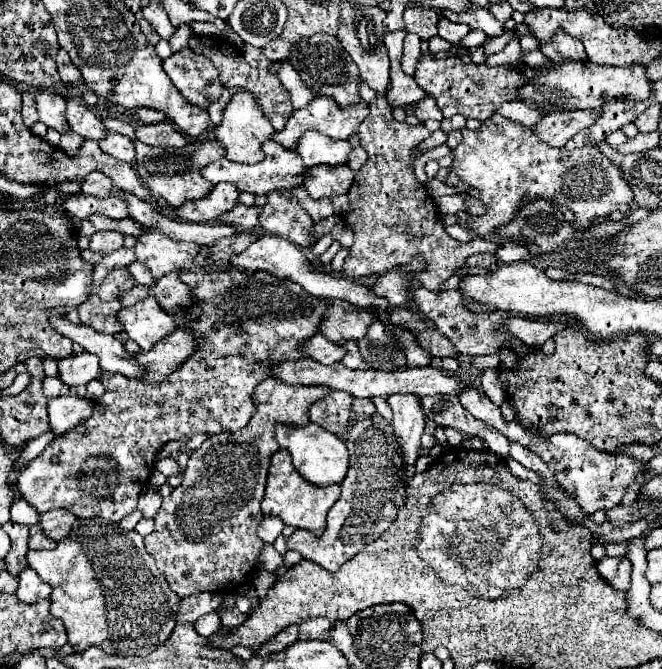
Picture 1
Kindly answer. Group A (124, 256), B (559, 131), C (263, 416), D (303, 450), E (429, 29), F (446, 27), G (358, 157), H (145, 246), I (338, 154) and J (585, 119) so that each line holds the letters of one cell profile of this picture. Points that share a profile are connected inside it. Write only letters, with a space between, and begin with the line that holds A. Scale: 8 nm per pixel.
A
B J
C
D
E
F
G
H
I

